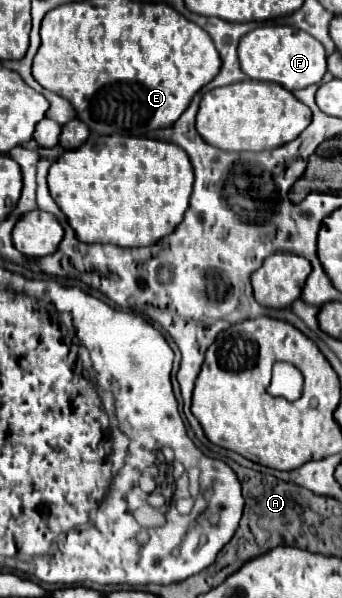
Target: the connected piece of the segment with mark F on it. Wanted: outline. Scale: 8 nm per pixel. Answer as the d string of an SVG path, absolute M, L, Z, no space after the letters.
M260 26L248 32L238 46L238 60L242 72L252 80L276 82L290 92L318 84L326 72L324 46L310 34L290 26Z

